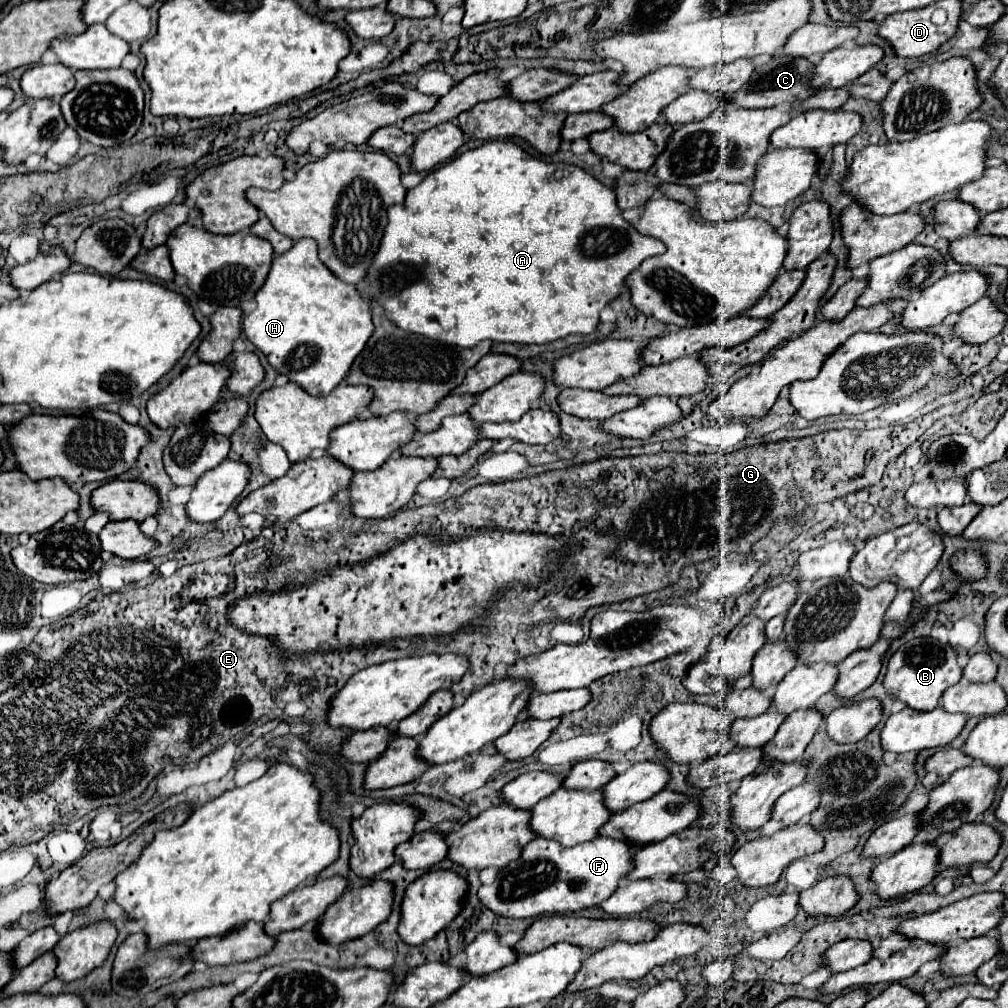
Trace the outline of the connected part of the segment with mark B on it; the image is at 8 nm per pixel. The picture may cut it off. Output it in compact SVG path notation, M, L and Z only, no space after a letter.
M917 637L901 645L889 659L885 673L885 687L897 689L895 697L899 701L905 701L911 709L931 711L939 705L945 689L959 683L961 677L963 677L963 669L959 667L957 653L949 643L941 643L931 637Z

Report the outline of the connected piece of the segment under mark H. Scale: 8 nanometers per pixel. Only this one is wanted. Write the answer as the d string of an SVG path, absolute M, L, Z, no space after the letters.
M299 239L283 255L275 255L271 271L263 287L255 293L257 307L243 317L243 335L249 339L271 363L271 367L285 375L291 383L303 387L309 395L331 393L347 375L351 363L363 351L373 333L369 303L357 293L355 285L337 279L317 257L317 243L313 239Z

